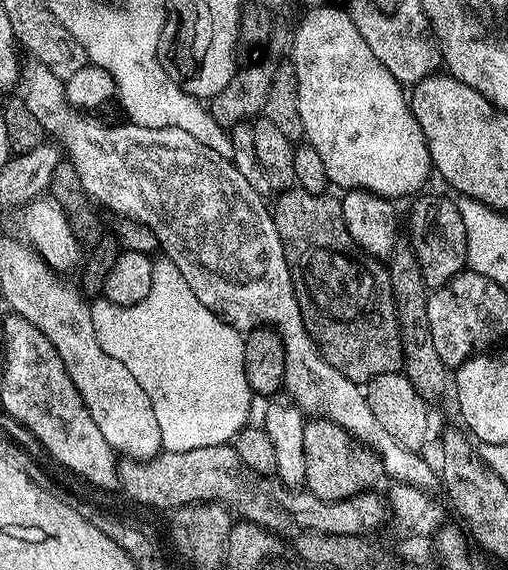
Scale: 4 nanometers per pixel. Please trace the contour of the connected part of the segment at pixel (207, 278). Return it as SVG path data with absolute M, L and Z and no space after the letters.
M35 60L29 61L27 65L23 67L22 97L26 108L30 108L30 112L34 112L34 116L43 124L45 131L47 131L49 135L57 134L57 136L60 137L61 141L59 140L59 143L62 145L63 153L67 155L74 164L74 168L78 172L78 176L84 185L84 190L87 192L88 197L92 199L93 203L99 204L105 211L108 209L113 210L116 214L121 214L119 216L121 219L140 222L146 228L150 228L154 232L163 257L168 258L175 264L178 268L178 272L182 272L186 284L190 284L190 292L194 292L194 296L198 296L198 300L202 300L202 304L206 304L206 308L210 308L223 322L230 323L234 329L241 332L257 330L259 326L270 326L272 329L278 331L282 336L282 342L286 348L286 376L284 377L283 389L286 391L287 397L291 398L292 401L304 411L305 415L330 420L334 424L346 428L346 430L353 434L355 438L359 439L360 442L365 442L382 460L384 473L389 479L396 478L392 480L400 484L419 486L421 488L432 488L435 482L437 485L437 471L436 474L432 471L432 466L423 458L423 453L406 448L398 440L394 440L394 436L390 436L390 432L386 432L386 428L382 428L382 424L378 424L378 419L374 417L374 412L370 412L370 404L368 403L361 383L342 376L342 372L338 372L338 368L331 366L318 352L318 348L314 344L310 332L306 332L306 324L302 320L302 312L298 308L294 284L292 283L292 277L290 276L288 265L286 264L284 245L278 236L278 228L272 219L272 210L269 209L269 207L264 207L263 204L260 203L263 202L261 194L247 182L246 176L242 176L242 172L238 172L238 168L232 161L222 157L218 152L214 152L214 148L206 148L206 144L202 144L202 140L190 136L190 132L182 132L182 128L142 128L141 126L133 126L131 124L123 124L124 126L107 126L106 123L99 122L96 118L83 118L85 115L77 112L71 103L68 102L65 83L62 79L58 76L54 76L54 72L50 72L45 66L41 66L40 63Z

